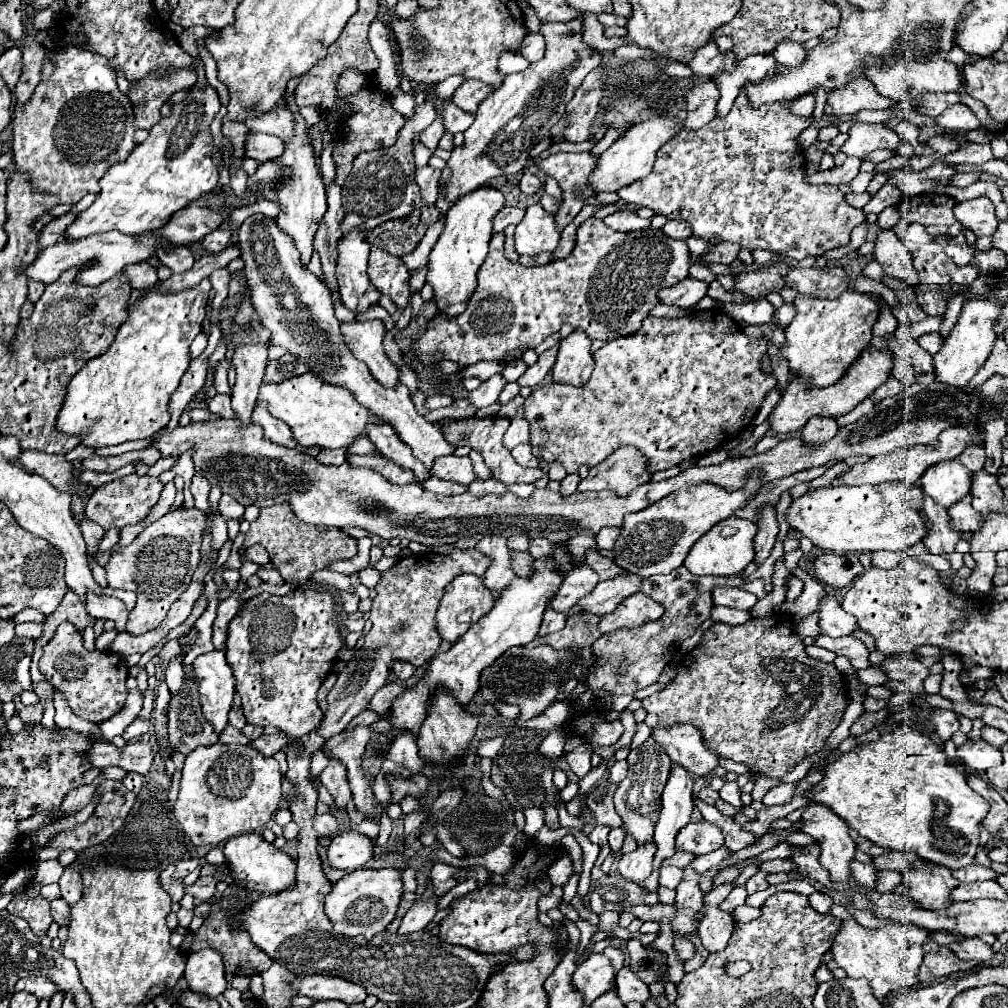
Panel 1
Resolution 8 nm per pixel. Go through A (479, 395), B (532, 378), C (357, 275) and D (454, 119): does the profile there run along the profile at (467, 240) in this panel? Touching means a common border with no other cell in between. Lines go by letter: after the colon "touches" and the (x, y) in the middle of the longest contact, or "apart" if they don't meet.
A: apart
B: apart
C: apart
D: apart

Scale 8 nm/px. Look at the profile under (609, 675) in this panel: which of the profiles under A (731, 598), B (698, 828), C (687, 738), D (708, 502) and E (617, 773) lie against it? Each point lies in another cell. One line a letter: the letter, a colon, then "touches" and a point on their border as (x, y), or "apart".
A: touches (721, 586)
B: apart
C: apart
D: touches (663, 574)
E: apart

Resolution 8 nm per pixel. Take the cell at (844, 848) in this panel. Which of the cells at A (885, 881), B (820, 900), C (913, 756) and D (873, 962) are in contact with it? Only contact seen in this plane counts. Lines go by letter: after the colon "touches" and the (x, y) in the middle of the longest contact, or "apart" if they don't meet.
A: apart
B: apart
C: touches (833, 811)
D: apart

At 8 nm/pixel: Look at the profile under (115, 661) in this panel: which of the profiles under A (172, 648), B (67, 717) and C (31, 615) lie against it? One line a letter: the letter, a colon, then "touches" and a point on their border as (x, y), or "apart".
A: apart
B: touches (71, 709)
C: apart

